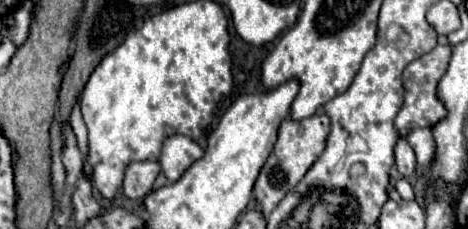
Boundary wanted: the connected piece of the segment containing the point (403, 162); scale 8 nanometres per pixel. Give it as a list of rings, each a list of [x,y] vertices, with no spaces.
[[[399,138],[395,144],[395,164],[401,176],[411,176],[415,170],[415,152],[413,148],[407,144],[405,138]]]

